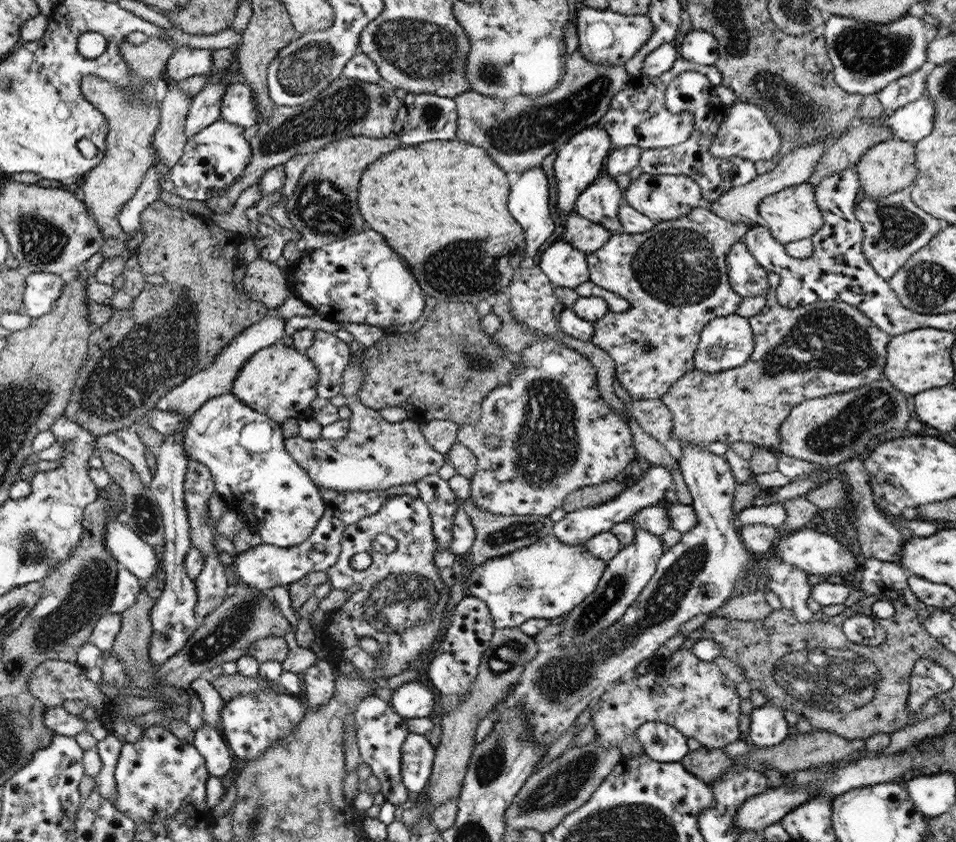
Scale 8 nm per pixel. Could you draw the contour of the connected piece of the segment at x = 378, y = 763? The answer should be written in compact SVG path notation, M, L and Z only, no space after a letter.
M375 694L367 696L357 705L357 709L352 713L352 718L356 727L356 744L361 762L367 764L380 781L384 799L400 808L409 800L408 789L404 787L401 778L402 744L410 734L404 719Z

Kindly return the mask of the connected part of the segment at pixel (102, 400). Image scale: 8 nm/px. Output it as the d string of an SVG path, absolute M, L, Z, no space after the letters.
M161 199L149 204L142 214L140 214L141 229L144 233L144 239L135 252L135 257L138 258L140 272L147 278L146 283L142 284L142 291L134 301L131 309L114 311L113 316L106 325L94 327L91 331L89 340L89 351L87 362L83 364L79 374L79 379L76 380L75 390L71 394L71 399L68 401L66 408L66 417L72 422L79 424L86 429L92 436L102 436L111 433L111 429L127 429L133 428L135 422L143 420L148 412L159 402L168 392L179 387L184 380L191 379L204 371L211 363L215 362L217 356L235 339L241 332L244 332L250 326L263 320L272 312L263 304L249 304L247 300L238 299L238 292L234 276L236 276L236 268L240 268L240 236L237 233L218 227L211 219L198 218L175 208L172 204L166 204Z

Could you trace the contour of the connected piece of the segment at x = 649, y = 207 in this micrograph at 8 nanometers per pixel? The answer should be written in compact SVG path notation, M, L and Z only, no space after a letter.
M646 174L632 179L628 189L623 193L624 204L630 205L638 212L653 218L656 222L676 220L693 208L700 208L704 203L700 185L689 176L669 174Z

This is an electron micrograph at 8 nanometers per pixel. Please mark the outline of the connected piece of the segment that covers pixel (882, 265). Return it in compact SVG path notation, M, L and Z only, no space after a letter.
M910 187L903 188L898 192L893 192L888 196L881 196L880 198L861 198L857 201L855 206L855 217L862 223L864 231L864 240L862 241L862 253L870 263L870 267L876 271L878 277L888 281L906 262L919 252L926 244L932 241L940 230L940 222L936 220L931 214L924 212L921 208L916 206L916 203L911 199Z

